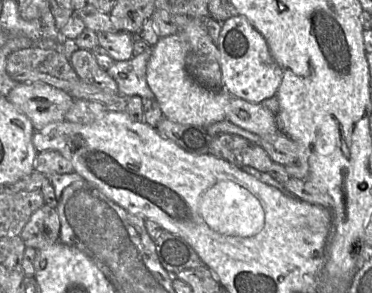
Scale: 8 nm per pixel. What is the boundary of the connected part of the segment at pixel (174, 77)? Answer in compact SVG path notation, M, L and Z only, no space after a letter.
M180 34L161 37L152 48L147 65L147 83L163 117L180 124L207 127L225 120L230 94L223 88L211 90L198 83L186 69L187 43Z

